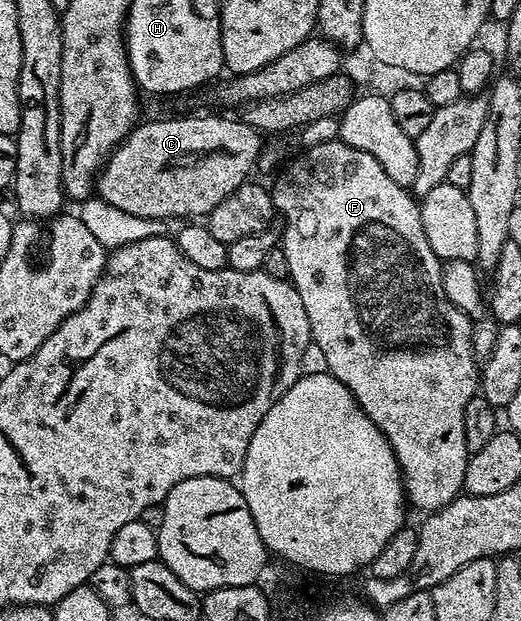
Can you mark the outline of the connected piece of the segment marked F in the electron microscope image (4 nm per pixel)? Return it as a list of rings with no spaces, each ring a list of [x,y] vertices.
[[[340,138],[320,142],[316,146],[305,149],[301,154],[303,156],[296,157],[290,165],[287,163],[273,177],[275,180],[274,184],[272,183],[277,215],[286,223],[283,228],[280,228],[280,246],[284,250],[284,258],[288,258],[290,271],[288,279],[300,294],[300,302],[304,302],[304,310],[308,313],[310,339],[313,344],[320,346],[320,350],[324,350],[324,358],[328,361],[328,372],[340,382],[344,382],[344,386],[348,386],[348,390],[354,395],[364,414],[368,414],[368,418],[376,422],[384,438],[388,438],[402,471],[402,487],[406,490],[407,501],[413,507],[415,504],[422,514],[429,514],[451,504],[463,491],[464,470],[471,454],[465,446],[464,410],[480,388],[480,368],[474,362],[469,337],[472,321],[460,310],[456,310],[456,306],[448,302],[448,294],[444,294],[442,261],[438,259],[432,246],[428,246],[419,201],[407,189],[396,186],[396,182],[388,178],[384,166],[380,166],[380,162],[372,158],[372,154],[358,156],[356,146],[348,146]]]

